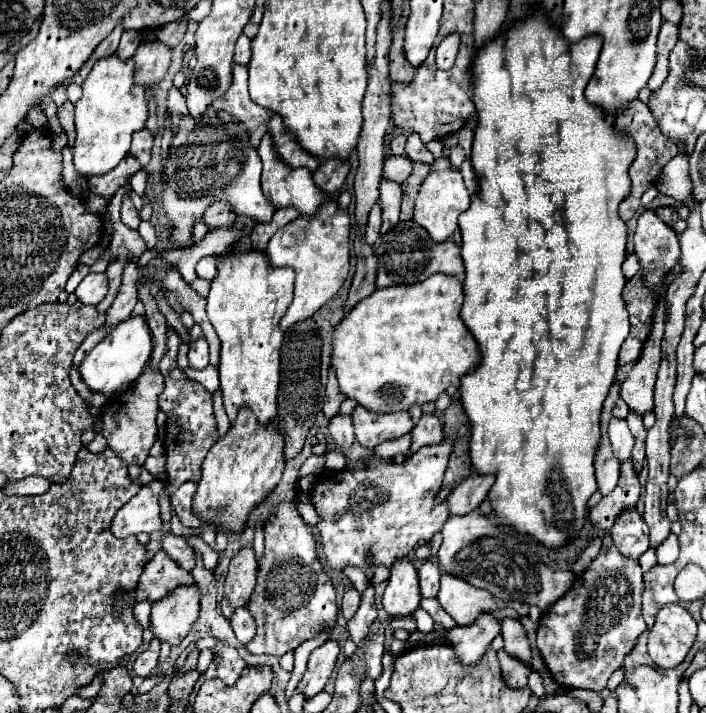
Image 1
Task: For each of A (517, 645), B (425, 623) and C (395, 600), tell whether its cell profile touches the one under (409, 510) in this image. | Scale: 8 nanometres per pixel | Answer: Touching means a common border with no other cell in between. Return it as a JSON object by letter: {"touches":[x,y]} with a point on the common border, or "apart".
{"A":"apart","B":"apart","C":{"touches":[399,557]}}

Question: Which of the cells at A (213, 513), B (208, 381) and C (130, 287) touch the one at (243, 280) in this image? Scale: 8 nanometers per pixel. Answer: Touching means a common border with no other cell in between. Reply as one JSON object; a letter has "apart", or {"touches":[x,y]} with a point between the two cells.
{"A":{"touches":[252,413]},"B":{"touches":[219,377]},"C":"apart"}

